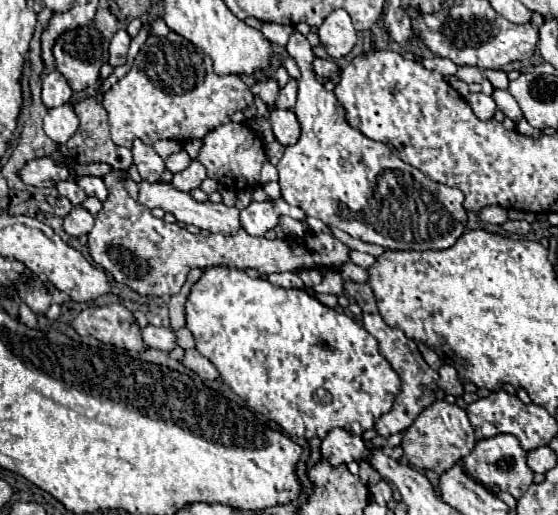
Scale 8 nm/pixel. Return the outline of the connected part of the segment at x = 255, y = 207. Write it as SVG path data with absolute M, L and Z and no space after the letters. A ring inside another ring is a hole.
M269 198L265 202L251 202L245 210L241 210L241 226L251 236L263 236L279 224L281 216L289 216L299 222L307 218L299 206L287 204L283 198Z

